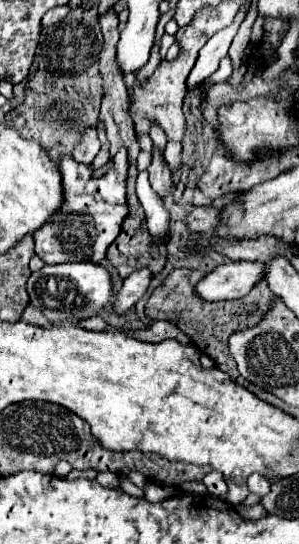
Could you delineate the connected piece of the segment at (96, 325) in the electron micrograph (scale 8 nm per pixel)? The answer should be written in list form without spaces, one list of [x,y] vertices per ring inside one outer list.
[[[94,315],[94,319],[86,319],[86,321],[80,321],[80,327],[84,329],[92,329],[92,331],[108,331],[108,329],[116,329],[112,325],[108,325],[100,315]]]

